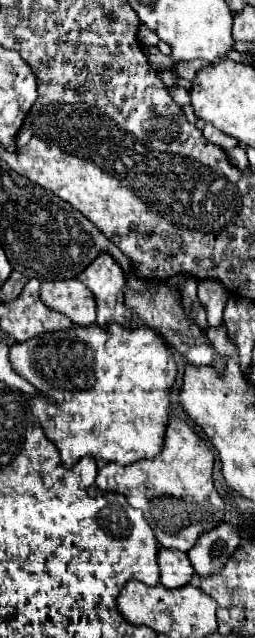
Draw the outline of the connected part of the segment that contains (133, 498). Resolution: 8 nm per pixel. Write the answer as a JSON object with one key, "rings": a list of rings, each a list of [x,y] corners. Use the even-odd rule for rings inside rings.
{"rings":[[[177,418],[167,424],[159,456],[137,460],[131,466],[109,462],[99,470],[97,486],[123,494],[133,508],[139,508],[163,548],[187,552],[199,534],[207,532],[211,524],[221,522],[225,512],[225,504],[213,486],[213,460],[207,442],[201,440],[187,422]],[[157,508],[161,508],[161,516],[157,516]]]}

